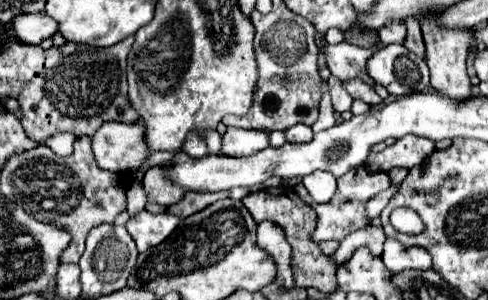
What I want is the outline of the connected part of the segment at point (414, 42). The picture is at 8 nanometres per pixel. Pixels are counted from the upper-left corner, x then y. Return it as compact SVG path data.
M410 16L410 18L406 18L404 22L406 22L406 28L408 28L404 46L410 48L412 52L416 52L416 56L424 58L424 42L422 42L422 32L420 32L420 22L418 22L418 18Z

